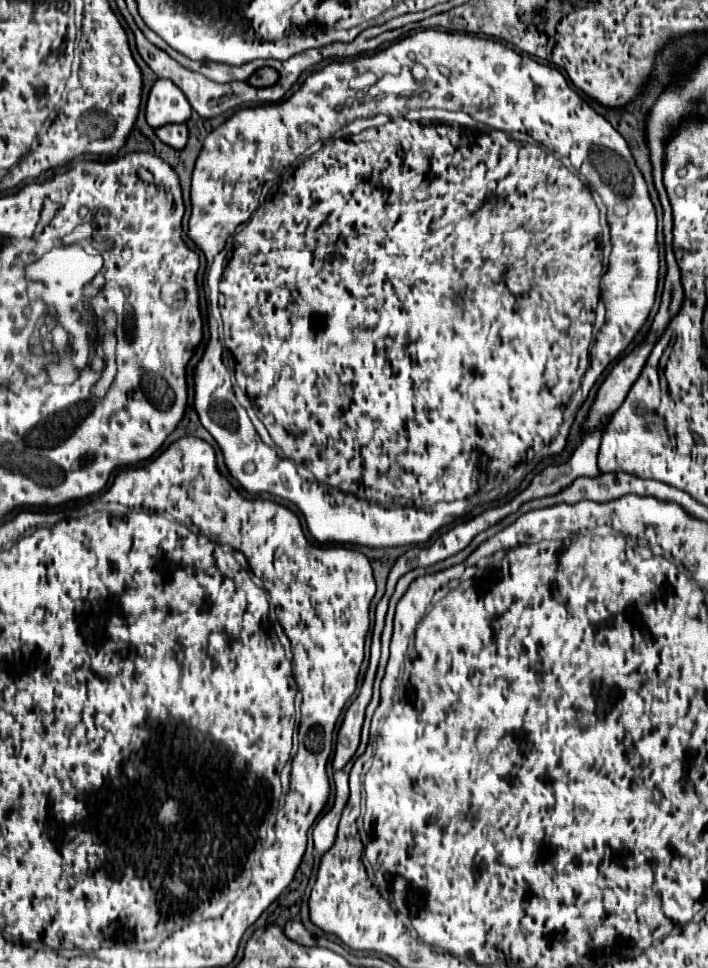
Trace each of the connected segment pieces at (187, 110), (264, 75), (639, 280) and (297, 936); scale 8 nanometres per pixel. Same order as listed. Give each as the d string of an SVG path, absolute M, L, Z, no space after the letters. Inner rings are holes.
M159 79L147 101L147 123L157 129L169 123L185 123L191 117L191 105L183 91L167 79Z
M263 67L259 71L255 71L255 75L251 75L251 79L247 83L255 85L255 87L269 87L275 85L279 81L279 71L271 69L271 67Z
M426 29L426 30L425 30L425 31L418 31L418 32L417 32L417 34L413 34L413 35L411 35L411 36L407 36L407 37L405 37L405 38L402 38L402 39L401 39L401 40L398 40L398 41L397 41L397 42L394 42L394 43L393 43L393 44L392 44L392 45L390 45L390 46L389 46L389 47L387 47L387 48L385 48L385 49L383 49L383 50L381 50L381 51L378 51L378 52L377 52L377 53L375 53L375 54L373 54L373 55L369 55L369 56L365 56L365 57L363 57L363 56L361 56L361 59L353 59L353 60L349 60L349 61L347 61L347 60L340 60L340 61L339 61L339 60L333 60L333 61L331 61L331 62L330 62L330 63L329 63L329 64L327 64L327 67L325 67L325 69L321 69L321 71L315 71L315 73L311 73L311 75L309 75L309 77L307 77L307 81L305 81L305 83L303 83L303 85L301 85L301 87L299 87L299 89L297 89L297 91L295 91L295 93L293 93L293 95L291 95L291 97L289 97L289 99L287 99L287 101L281 101L281 103L271 103L271 105L259 105L259 107L249 107L249 109L241 109L241 111L237 111L237 113L235 113L235 115L231 115L231 117L229 117L229 119L227 119L227 121L225 121L225 123L223 123L223 125L219 125L219 127L217 127L217 129L213 129L213 131L211 131L211 133L209 133L209 135L207 135L207 137L205 137L205 141L203 141L203 149L201 149L201 153L199 153L199 157L197 157L197 163L195 163L195 169L193 169L193 181L191 181L191 205L193 205L193 211L191 211L191 219L189 219L189 231L187 231L187 235L189 235L189 239L191 239L191 241L193 241L193 243L195 243L195 245L197 245L197 247L199 247L199 249L201 249L201 251L203 251L203 253L205 253L205 257L206 257L206 260L207 260L207 265L208 265L208 266L210 266L210 265L211 265L211 264L212 264L212 262L213 262L213 260L214 260L214 258L215 258L215 255L217 255L217 253L219 253L219 251L221 251L221 249L223 249L223 247L225 247L225 243L227 243L227 239L229 239L229 237L231 237L231 235L233 235L233 233L235 233L235 229L237 229L237 227L239 227L239 223L243 223L243 221L247 221L247 219L249 219L249 217L251 217L251 219L249 219L249 221L247 221L247 223L245 223L245 225L243 225L243 227L241 227L241 231L237 231L237 233L235 233L235 235L233 235L233 251L231 251L231 255L229 255L229 257L227 257L227 259L225 259L225 267L223 267L223 275L221 275L221 281L219 281L219 309L221 309L221 319L223 319L223 345L225 345L225 347L227 347L227 351L231 351L231 357L233 357L233 361L235 361L235 379L237 379L237 385L239 385L239 387L241 387L241 389L243 389L243 391L245 391L245 395L247 395L247 397L249 397L249 401L251 401L251 403L253 403L253 407L255 407L255 411L257 411L257 417L259 417L259 419L261 419L261 421L263 421L263 425L265 425L265 427L267 427L267 431L269 431L269 435L271 435L271 439L273 439L273 441L275 441L275 445L277 445L277 447L279 447L279 449L281 449L281 451L283 451L283 453L285 453L285 457L287 457L287 459L283 459L283 457L279 457L279 453L277 453L277 451L275 451L275 447L269 447L269 445L267 445L267 443L263 443L263 439L261 439L261 437L259 437L259 435L257 435L257 431L255 431L255 427L253 427L253 423L251 423L251 419L249 419L249 417L247 417L247 411L245 411L245 409L243 409L243 407L241 407L241 405L239 405L239 401L237 401L237 399L235 399L235 393L233 393L233 387L231 387L231 379L229 379L229 371L227 371L227 369L225 369L225 367L223 367L223 356L222 356L222 355L223 355L223 349L222 349L222 346L221 346L221 342L220 342L220 338L219 338L219 333L218 333L218 323L217 323L217 321L216 321L216 320L215 320L215 319L214 319L214 317L212 317L212 315L211 315L211 312L210 312L210 310L208 310L208 316L207 316L207 321L208 321L208 324L209 324L209 341L207 341L207 345L205 345L205 351L203 351L203 357L201 357L201 361L199 361L199 363L197 363L197 365L195 365L195 369L193 369L193 391L195 391L195 401L193 401L193 405L195 405L195 411L197 411L197 415L199 415L199 421L201 421L201 425L203 425L203 427L205 427L205 429L207 429L207 431L209 431L209 433L211 433L211 435L213 435L213 439L215 439L215 441L217 441L217 445L219 445L219 449L221 449L221 453L223 453L223 459L225 459L225 465L227 465L227 469L229 469L229 473L231 473L231 475L233 475L233 477L235 477L235 479L237 479L237 481L239 481L239 483L241 483L241 485L243 485L243 487L245 487L245 489L247 489L247 491L249 491L249 493L271 493L271 495L277 495L277 497L283 497L283 499L287 499L287 501L291 501L291 503L295 503L295 505L297 505L297 507L299 507L299 511L301 511L301 513L303 513L303 515L305 515L305 519L307 519L307 529L309 529L309 533L311 533L311 535L313 535L313 537L315 537L315 539L317 539L317 541L319 541L319 543L355 543L355 545L365 545L365 547L399 547L399 545L417 545L417 543L427 543L427 541L429 541L429 537L431 537L431 535L433 535L433 533L435 533L435 531L437 531L437 529L441 529L441 527L443 527L443 525L449 525L449 523L453 523L453 521L455 521L455 519L457 519L457 517L461 517L461 515L465 515L465 513L467 513L467 511L471 511L471 509L475 509L475 507L477 507L477 505L481 505L481 503L487 503L487 501L489 501L489 499L493 499L493 497L489 497L489 493L491 493L491 495L497 495L497 497L501 497L501 495L499 495L499 491L495 491L495 489L499 489L499 487L501 487L501 485L503 485L503 483L507 483L507 481L509 481L509 479L511 479L511 477L513 477L513 473L517 473L517 469L519 469L519 471L523 471L523 473L529 473L529 471L531 471L531 469L533 469L533 467L535 467L535 465L537 465L537 463L539 463L539 461L541 461L541 459L543 459L543 457L547 457L547 455L551 455L551 449L549 449L549 445L551 445L551 441L553 441L553 439L555 439L555 437L557 437L557 433L559 433L559 429L561 429L561 423L563 423L563 409L565 409L565 405L567 405L567 403L569 403L569 399L571 399L571 395L573 395L573 393L575 393L575 391L577 391L577 389L579 389L579 387L580 387L580 388L581 388L581 391L582 391L582 395L583 395L583 397L584 397L584 399L586 399L586 398L587 398L587 394L588 394L588 393L589 393L589 389L591 389L591 385L593 385L593 383L595 383L595 381L597 381L597 379L599 379L599 375L601 375L601 373L603 373L603 371L605 371L605 367L607 367L607 365L609 365L609 363L611 363L611 361L615 361L615 360L616 360L616 359L617 359L617 358L618 358L618 357L619 357L619 356L620 356L620 355L621 355L621 351L623 351L623 349L625 349L625 347L627 347L627 345L629 345L629 343L631 343L631 341L633 341L633 337L635 337L635 335L637 335L637 331L639 331L639 329L641 329L641 327L643 327L643 323L645 323L645 321L647 321L647 317L649 317L649 311L651 311L651 309L653 309L653 305L654 305L654 301L655 301L655 297L656 297L656 291L657 291L657 285L658 285L658 276L659 276L659 249L658 249L658 243L657 243L657 216L656 216L656 211L655 211L655 207L654 207L654 205L653 205L653 203L652 203L652 201L651 201L651 197L650 197L650 195L649 195L649 192L648 192L648 187L647 187L647 184L646 184L646 181L645 181L645 179L644 179L644 177L643 177L643 175L641 175L641 171L639 171L639 169L637 169L637 165L635 165L635 161L633 161L633 155L632 155L632 153L631 153L631 149L629 149L629 145L627 145L627 143L625 143L625 139L623 139L623 137L621 137L621 135L619 135L619 133L617 133L617 131L615 131L615 129L613 129L613 127L611 127L611 123L609 123L609 121L607 121L607 119L605 119L605 117L603 117L603 115L599 115L599 113L597 113L597 111L595 111L595 109L593 109L593 107L591 107L591 105L589 105L589 103L587 103L587 101L585 101L585 99L583 99L583 97L581 97L581 95L579 95L579 93L577 93L577 91L575 91L575 89L571 89L571 87L569 87L569 83L567 83L567 79L565 79L565 77L563 77L563 73L561 73L561 71L559 71L559 69L555 69L555 67L549 67L549 65L545 65L545 63L539 63L539 61L535 61L535 59L531 59L531 57L529 57L529 55L521 55L521 53L515 53L515 51L513 51L513 49L509 49L509 47L505 47L505 45L503 45L503 43L499 43L499 41L491 41L491 39L481 39L481 37L478 37L478 36L475 36L475 35L470 35L470 34L464 34L464 33L459 33L459 32L452 32L452 31L449 31L449 32L448 32L448 31L443 31L443 32L442 32L442 31L441 31L441 32L440 32L440 30L438 30L438 29L433 29L433 30L432 30L432 29ZM416 62L418 62L418 63L421 63L421 64L423 64L423 65L425 65L425 67L426 67L426 70L427 70L427 76L426 76L426 78L425 78L425 79L424 79L424 80L422 80L422 81L420 81L420 82L421 82L421 83L423 83L423 84L424 84L424 88L425 88L425 89L424 89L424 91L423 91L423 93L422 93L422 96L424 96L424 97L427 97L427 98L428 98L428 104L429 104L429 105L428 105L428 109L429 109L429 108L437 108L437 109L449 109L449 111L465 111L465 113L469 113L469 115L471 115L471 117L475 117L475 119L477 119L477 121L483 121L483 123L487 123L487 127L485 127L485 129L473 129L473 127L463 127L463 125L457 125L457 123L441 123L441 121L431 121L431 123L413 123L413 121L418 121L418 120L415 120L415 119L413 119L413 117L411 117L411 116L412 116L412 114L413 114L413 113L414 113L414 112L415 112L415 111L414 111L414 110L409 110L409 111L408 111L408 112L407 112L407 113L406 113L406 115L405 115L405 118L406 118L406 119L403 119L403 117L399 117L399 119L391 119L391 121L390 121L390 118L389 118L389 117L388 117L388 116L385 116L385 115L382 115L382 114L378 114L378 115L376 115L376 116L374 116L374 117L373 117L373 118L369 118L369 119L356 119L356 120L354 120L354 121L353 121L353 122L351 122L351 123L349 123L349 111L351 111L351 103L353 103L353 101L355 101L355 93L357 93L357 91L353 91L353 89L351 89L351 87L350 87L350 86L349 86L349 82L350 82L350 81L351 81L351 79L353 79L353 78L354 78L354 77L357 77L357 76L358 76L358 75L360 75L360 74L363 74L363 73L365 73L365 72L367 72L367 71L371 71L371 72L373 72L373 73L375 73L375 74L377 74L377 76L378 76L378 78L379 78L379 79L380 79L380 78L382 78L382 77L383 77L383 76L384 76L384 74L386 74L386 73L391 73L391 74L395 74L395 75L396 75L396 74L398 74L398 73L399 73L399 72L400 72L400 70L401 70L401 68L402 68L402 66L409 66L409 67L411 67L411 66L412 66L412 65L413 65L413 64L414 64L414 63L416 63ZM525 135L527 135L527 139L529 139L529 137L531 137L531 141L539 141L539 143L525 143L525 141L523 141L523 139L525 139ZM555 155L563 155L563 157L567 157L567 159L569 159L569 161L571 161L571 163L573 163L573 165L575 165L575 169L577 169L577 171L579 171L579 173L583 173L583 175L585 175L585 179L587 179L587 183L589 183L589 187L591 187L591 189L595 189L595 191L597 191L597 193L599 193L599 197L601 197L601 199L603 199L603 203L605 203L605 207L607 207L607 221L609 221L609 227L611 227L611 243L613 243L613 251L611 251L611 257L609 257L609 267L607 267L607 273L605 273L605 274L604 274L604 275L603 275L603 276L602 276L602 278L601 278L601 269L603 269L603 249L601 249L601 245L599 245L599 241L601 241L601 227L599 227L599 209L597 209L597 205L595 205L595 203L593 203L593 199L591 199L591 197L589 197L589 189L587 189L587 185L583 185L583 183L581 183L581 181L577 181L577 175L575 175L575 173L571 173L571 171L569 171L569 169L567 169L567 167L565 167L565 165L563 165L563 163L561 163L561 159L557 159L557 157L555 157ZM599 281L601 281L601 301L603 301L603 303L605 303L605 309L607 309L607 313L605 313L605 325L603 325L603 329L601 329L601 331L599 331L599 333L597 333L597 338L596 338L596 339L595 339L595 340L594 340L594 341L593 341L593 345L592 345L592 348L591 348L591 359L589 359L589 345L591 345L591 339L593 339L593 337L591 337L591 335L593 335L593 321L595 321L595 309L597 309L597 303L599 303ZM295 465L303 465L303 467L305 467L305 469L309 469L309 471L311 471L311 473L313 473L313 479L323 479L323 483L319 483L319 481L307 481L307 479L301 479L301 477L299 477L299 473L297 473L297 469L295 469Z
M299 919L287 921L285 933L287 933L289 939L293 939L293 941L297 941L297 943L303 943L303 945L317 945L317 939L305 929L305 925L303 925Z

